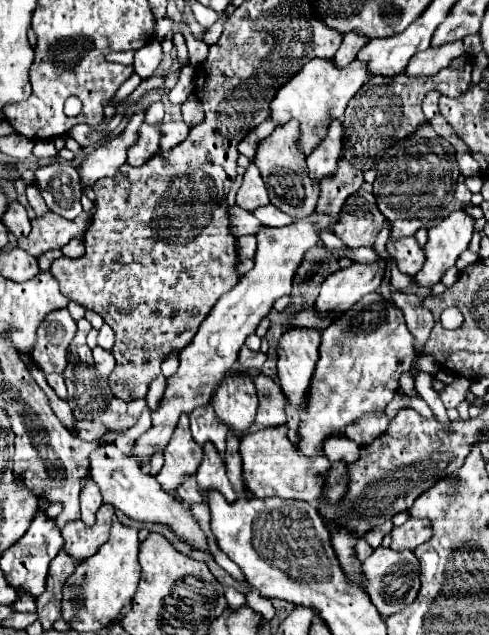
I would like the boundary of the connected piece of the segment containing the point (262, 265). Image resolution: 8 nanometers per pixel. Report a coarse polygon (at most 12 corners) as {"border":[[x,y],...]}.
{"border":[[314,213],[258,231],[254,269],[222,295],[180,351],[152,427],[144,467],[180,415],[210,403],[246,337],[290,295],[318,229]]}

